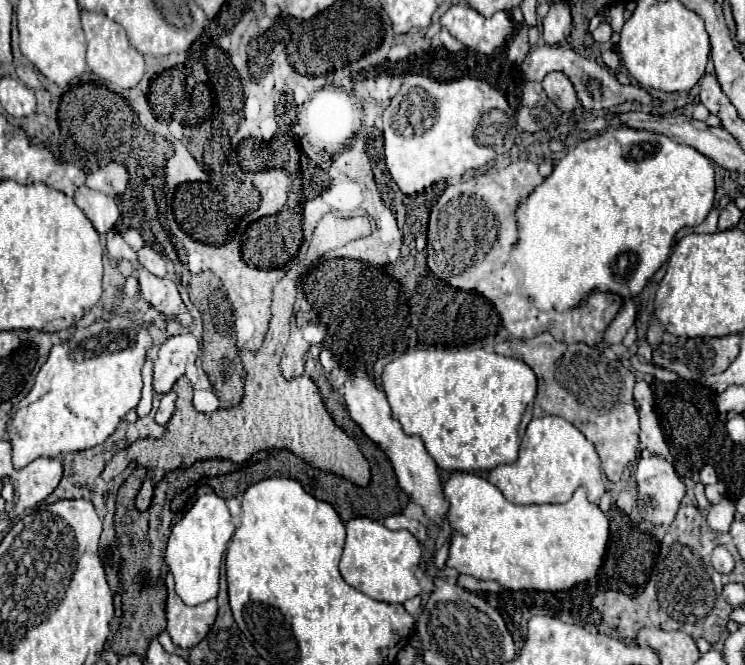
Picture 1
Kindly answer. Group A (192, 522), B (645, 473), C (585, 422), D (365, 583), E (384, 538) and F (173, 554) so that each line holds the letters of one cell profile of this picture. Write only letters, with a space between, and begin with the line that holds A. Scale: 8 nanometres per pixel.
A F
B
C
D E

